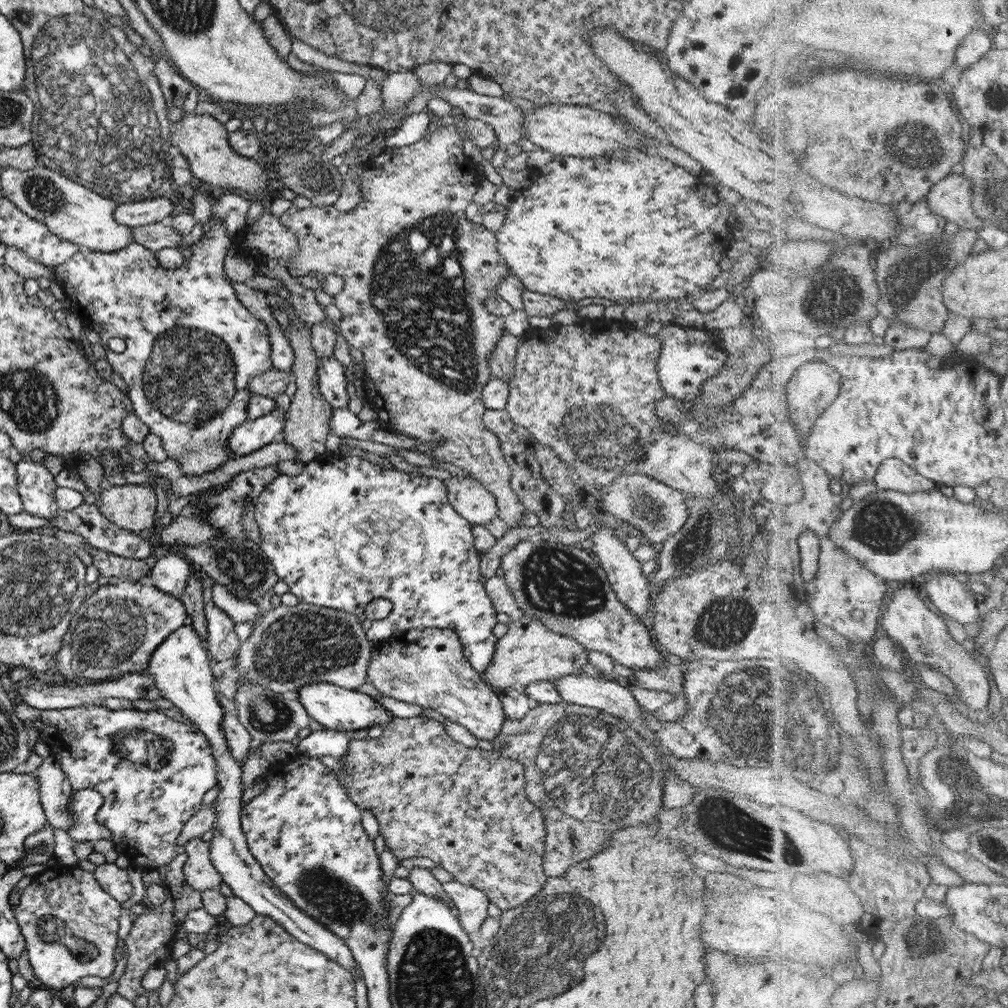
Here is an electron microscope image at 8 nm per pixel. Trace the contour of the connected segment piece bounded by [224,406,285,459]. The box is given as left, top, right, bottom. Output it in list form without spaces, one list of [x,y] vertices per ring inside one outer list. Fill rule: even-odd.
[[[275,406],[270,413],[255,420],[246,420],[235,427],[224,444],[230,450],[230,458],[249,454],[277,439],[284,425],[283,412]]]

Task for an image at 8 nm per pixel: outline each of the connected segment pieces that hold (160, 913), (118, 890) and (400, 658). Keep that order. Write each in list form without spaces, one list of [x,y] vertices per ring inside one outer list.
[[[175,854],[175,856],[161,868],[158,868],[161,877],[161,886],[165,889],[166,899],[159,906],[152,906],[150,909],[141,907],[133,909],[132,925],[127,936],[124,938],[124,947],[127,948],[126,963],[123,973],[118,978],[119,985],[116,992],[119,996],[133,1002],[135,998],[144,993],[141,987],[141,976],[151,967],[163,966],[171,959],[171,945],[175,942],[174,934],[179,930],[185,915],[193,909],[202,906],[200,891],[193,890],[185,884],[182,866],[186,861],[186,854]]]
[[[115,863],[96,865],[92,875],[97,884],[118,903],[127,901],[131,896],[131,883],[125,869],[117,868]]]
[[[412,628],[393,633],[389,638],[378,641],[370,650],[369,666],[365,670],[367,684],[371,684],[382,696],[439,712],[451,722],[466,728],[477,740],[491,741],[500,731],[505,718],[504,712],[497,691],[477,676],[477,672],[469,666],[463,647],[464,643],[452,628]]]

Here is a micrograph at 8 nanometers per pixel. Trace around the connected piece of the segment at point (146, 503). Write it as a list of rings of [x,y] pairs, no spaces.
[[[104,485],[98,511],[109,521],[131,533],[153,527],[160,502],[149,485]]]

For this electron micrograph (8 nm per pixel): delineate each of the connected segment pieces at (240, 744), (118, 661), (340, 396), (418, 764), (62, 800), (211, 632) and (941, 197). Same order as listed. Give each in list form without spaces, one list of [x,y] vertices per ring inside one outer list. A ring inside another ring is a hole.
[[[217,690],[214,693],[222,710],[220,727],[226,742],[226,747],[237,764],[241,764],[247,760],[250,750],[249,745],[253,739],[247,730],[245,730],[245,727],[237,720],[234,701],[224,697]]]
[[[129,580],[99,586],[95,592],[88,592],[82,604],[81,610],[73,615],[68,623],[68,630],[62,636],[62,647],[56,652],[55,665],[47,671],[48,679],[54,679],[54,675],[57,675],[57,679],[65,681],[110,681],[145,670],[153,649],[157,648],[168,634],[183,626],[186,617],[178,598],[167,596],[161,590],[153,588],[152,584]]]
[[[319,357],[316,364],[316,375],[320,395],[332,408],[347,408],[349,396],[345,392],[345,367],[331,357]]]
[[[413,717],[410,719],[393,718],[383,726],[382,733],[377,738],[363,737],[362,739],[349,739],[345,754],[339,758],[346,768],[347,776],[336,775],[338,783],[344,788],[349,800],[355,804],[359,810],[369,810],[373,818],[377,821],[378,832],[384,840],[386,849],[399,861],[403,858],[429,858],[439,866],[449,872],[453,880],[459,884],[469,885],[478,888],[485,893],[489,902],[492,902],[501,911],[509,910],[519,906],[542,889],[546,881],[546,874],[542,867],[544,853],[544,840],[546,830],[542,823],[541,811],[526,798],[524,791],[524,768],[520,762],[501,756],[495,751],[485,751],[478,747],[467,747],[451,739],[445,733],[441,723],[427,717]]]
[[[50,754],[30,774],[36,778],[40,806],[51,828],[67,830],[72,825],[72,815],[67,812],[72,788],[60,769],[59,763]]]
[[[205,602],[203,607],[204,617],[206,618],[206,653],[208,654],[208,661],[212,664],[224,661],[229,658],[234,658],[238,646],[241,644],[235,634],[233,633],[234,622],[219,608],[213,606],[213,602]]]
[[[959,173],[933,186],[927,197],[930,209],[963,229],[976,231],[987,219],[973,216],[973,182]]]

